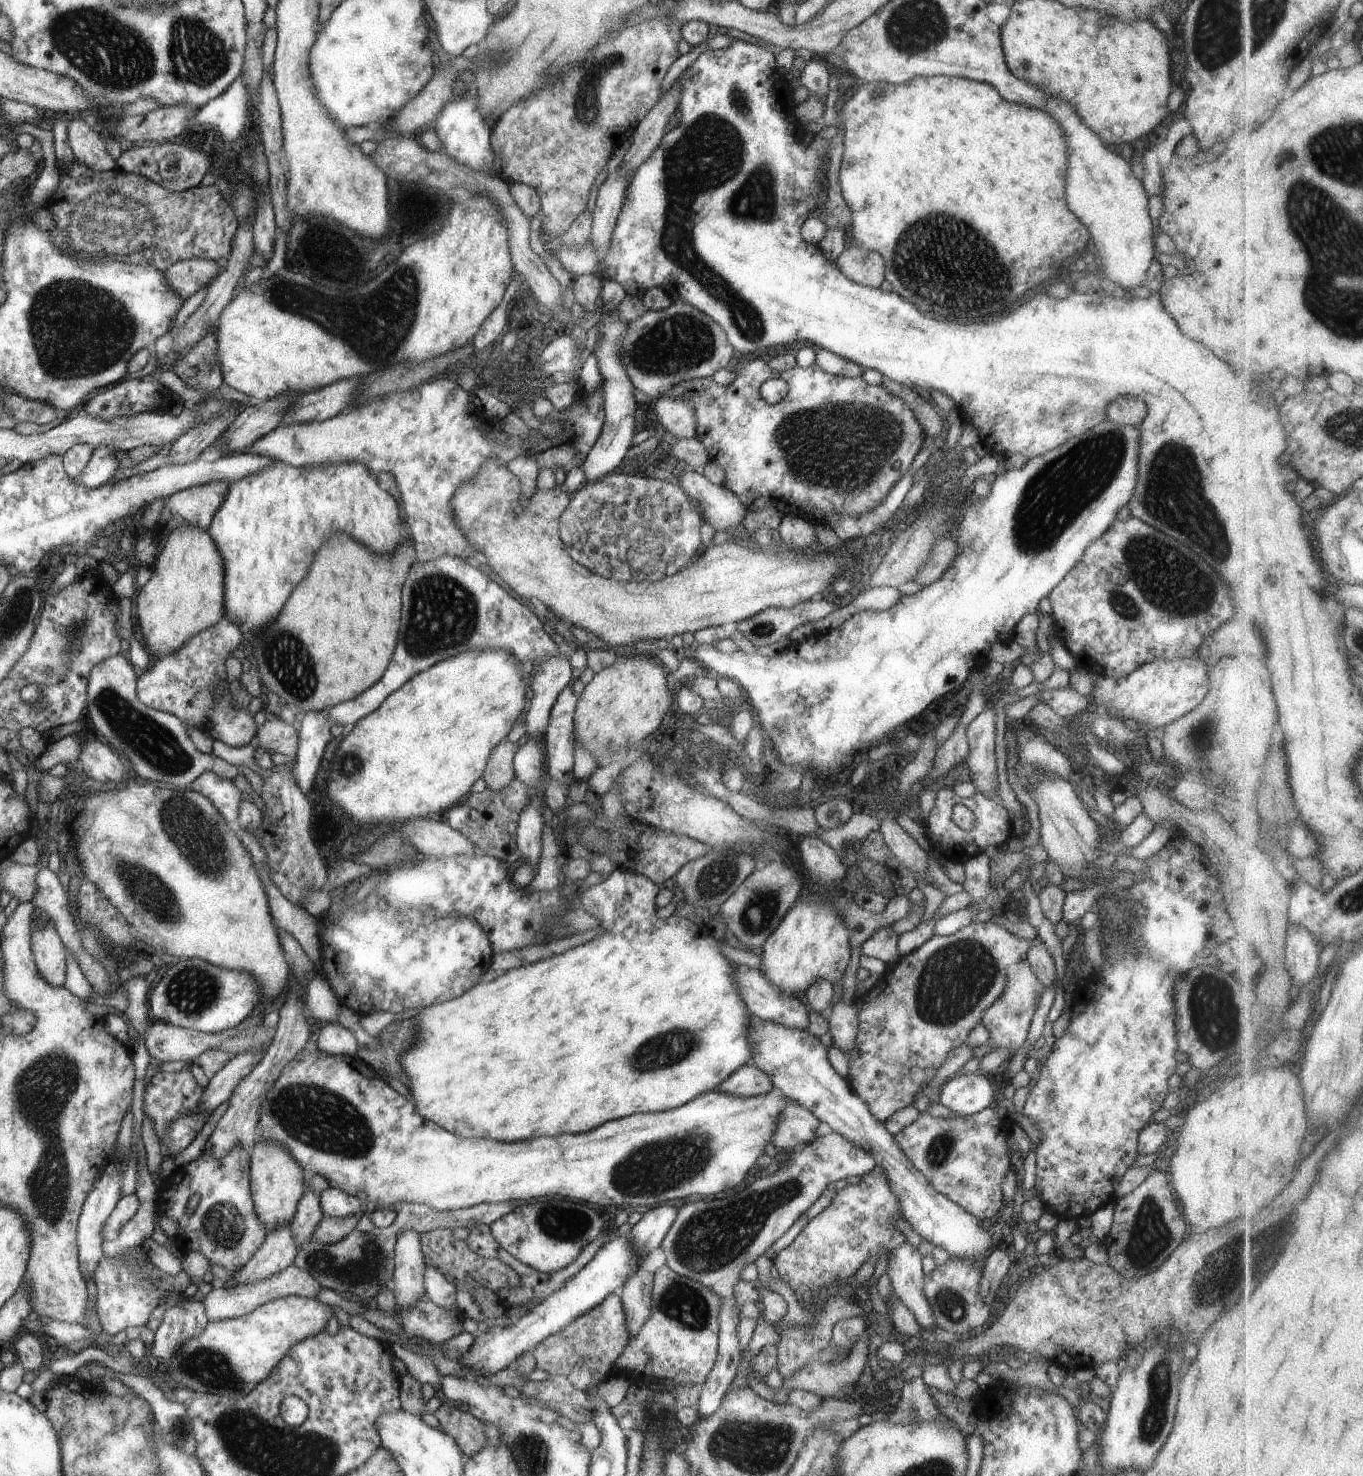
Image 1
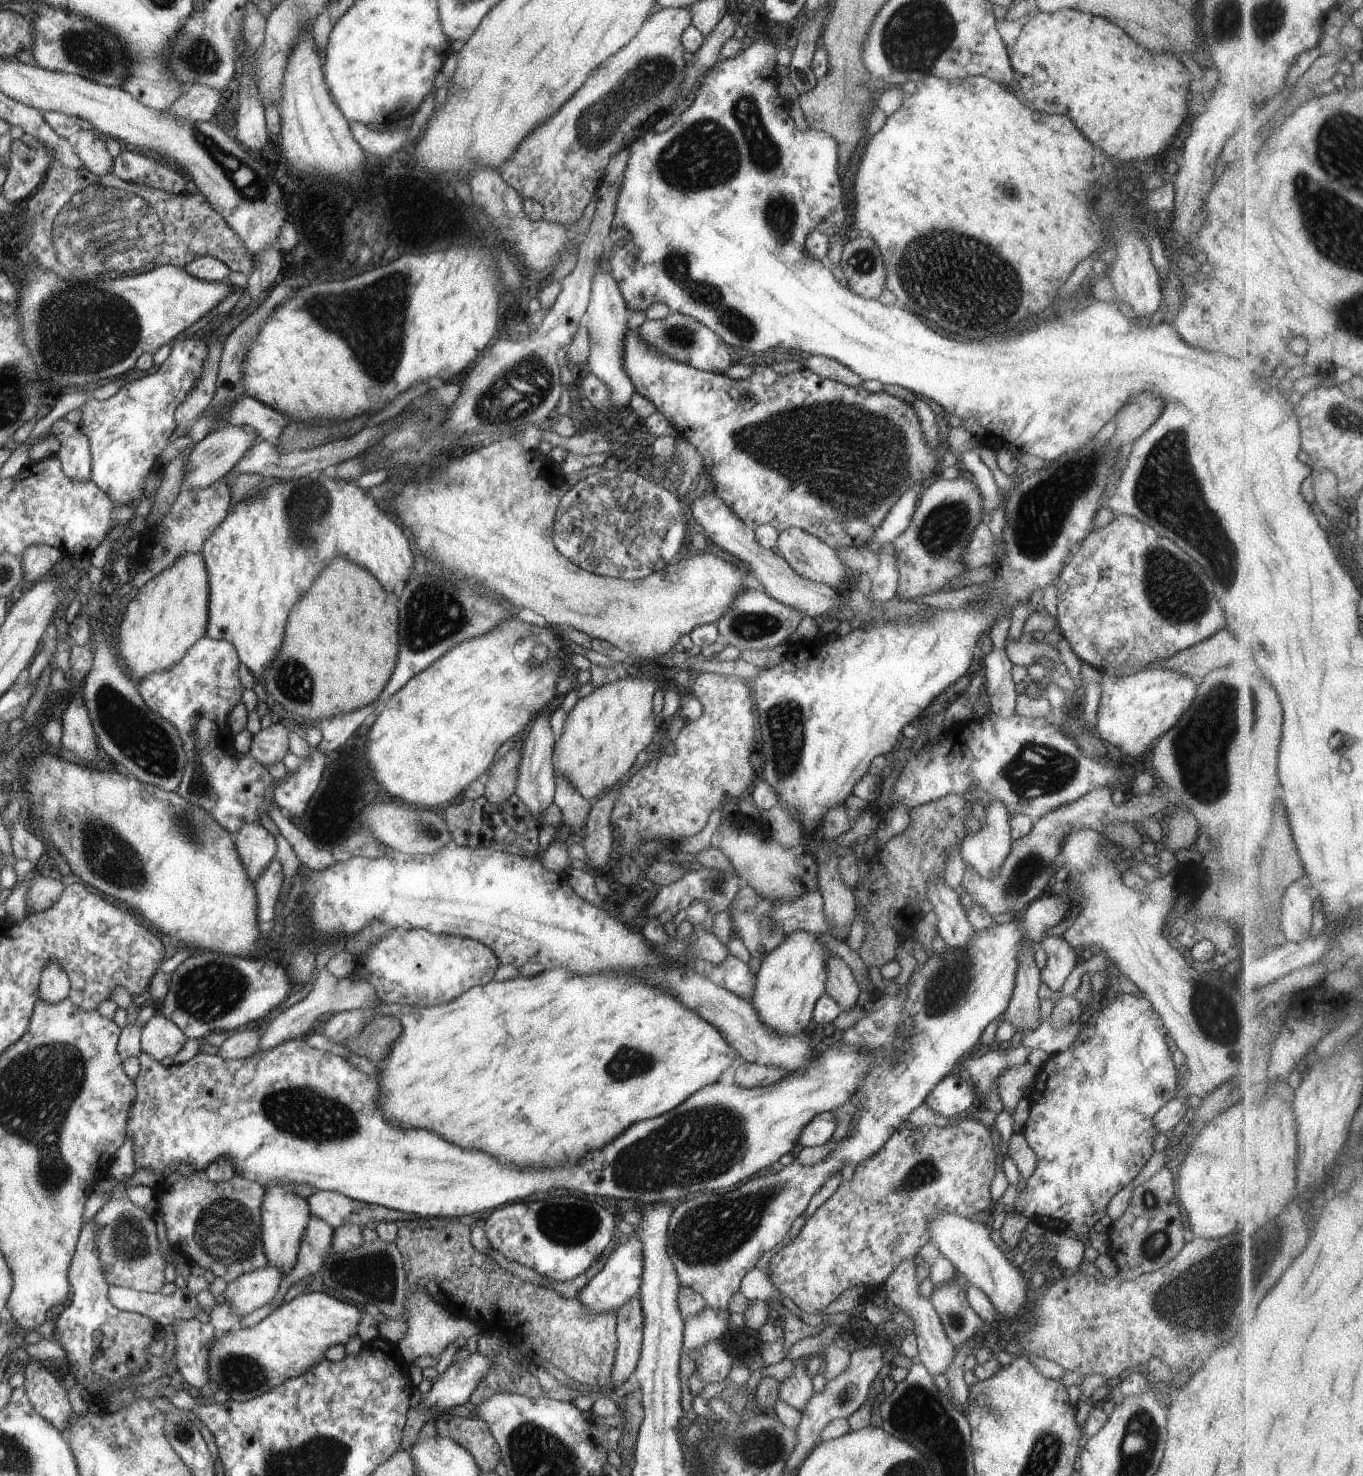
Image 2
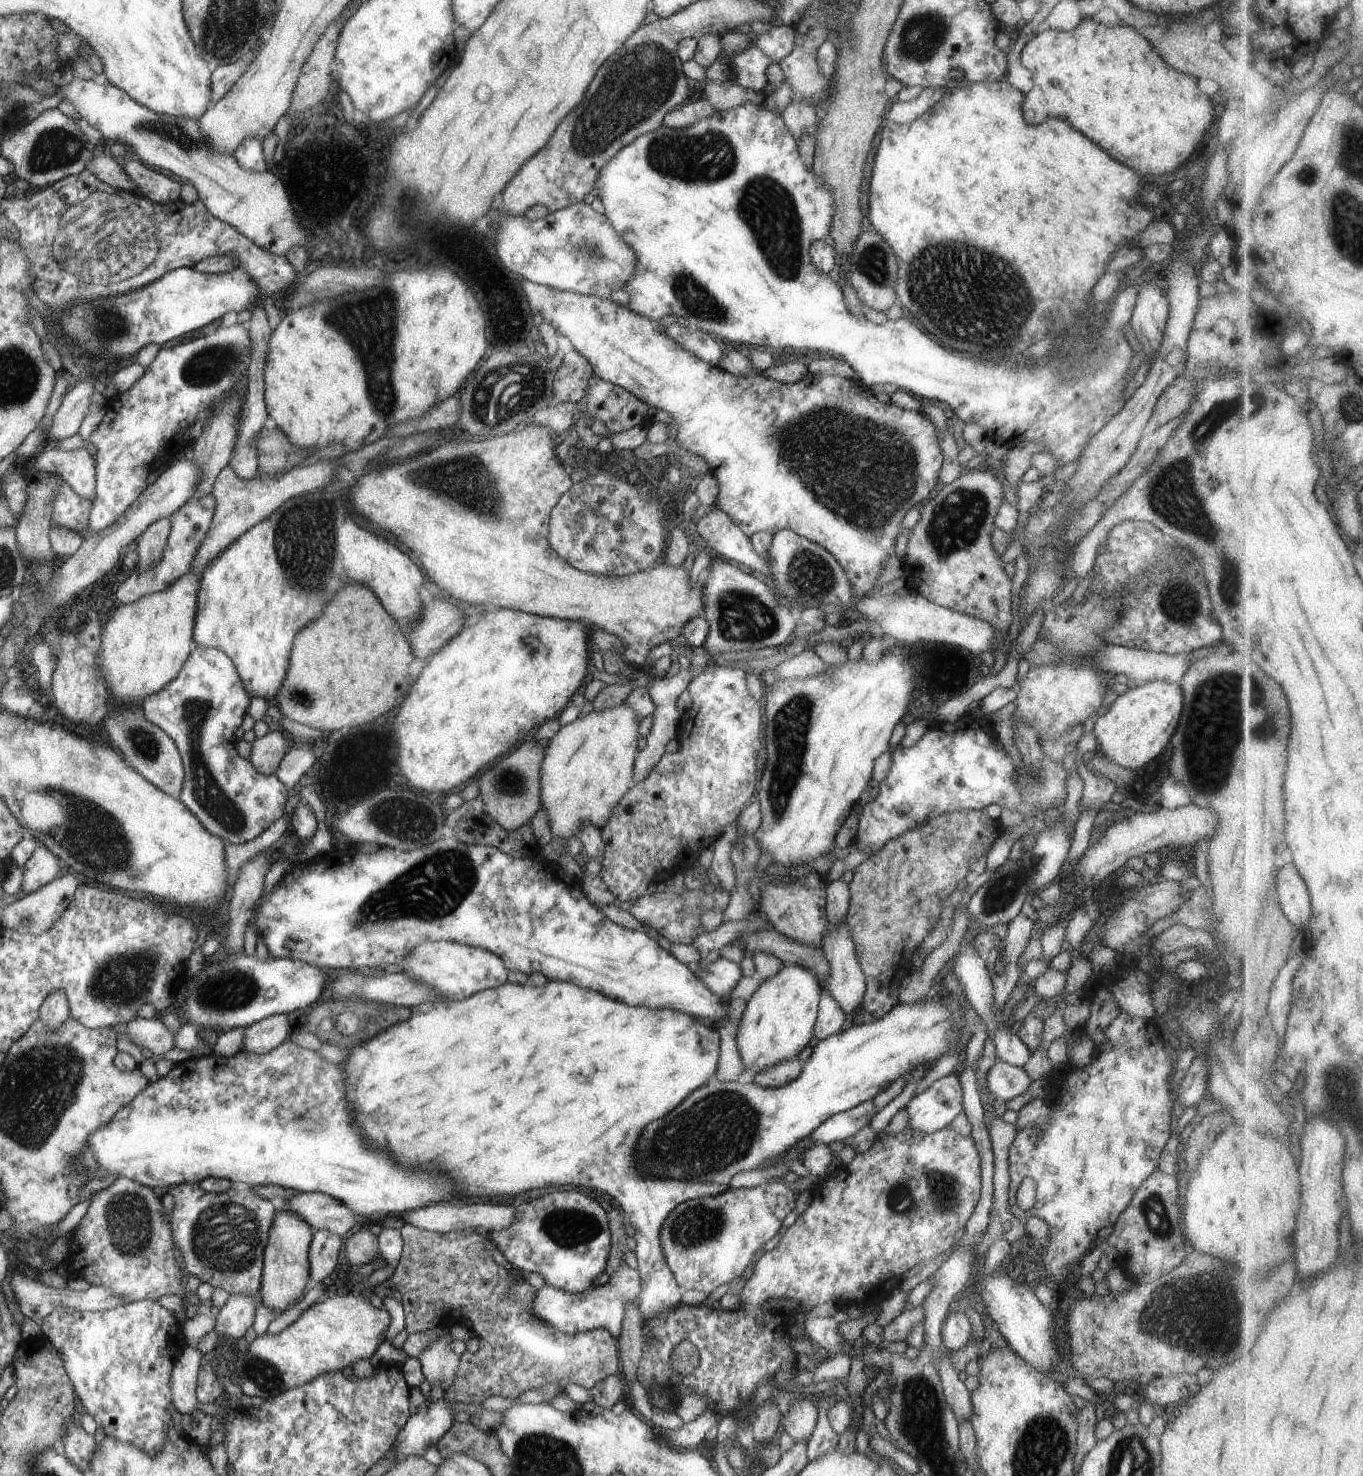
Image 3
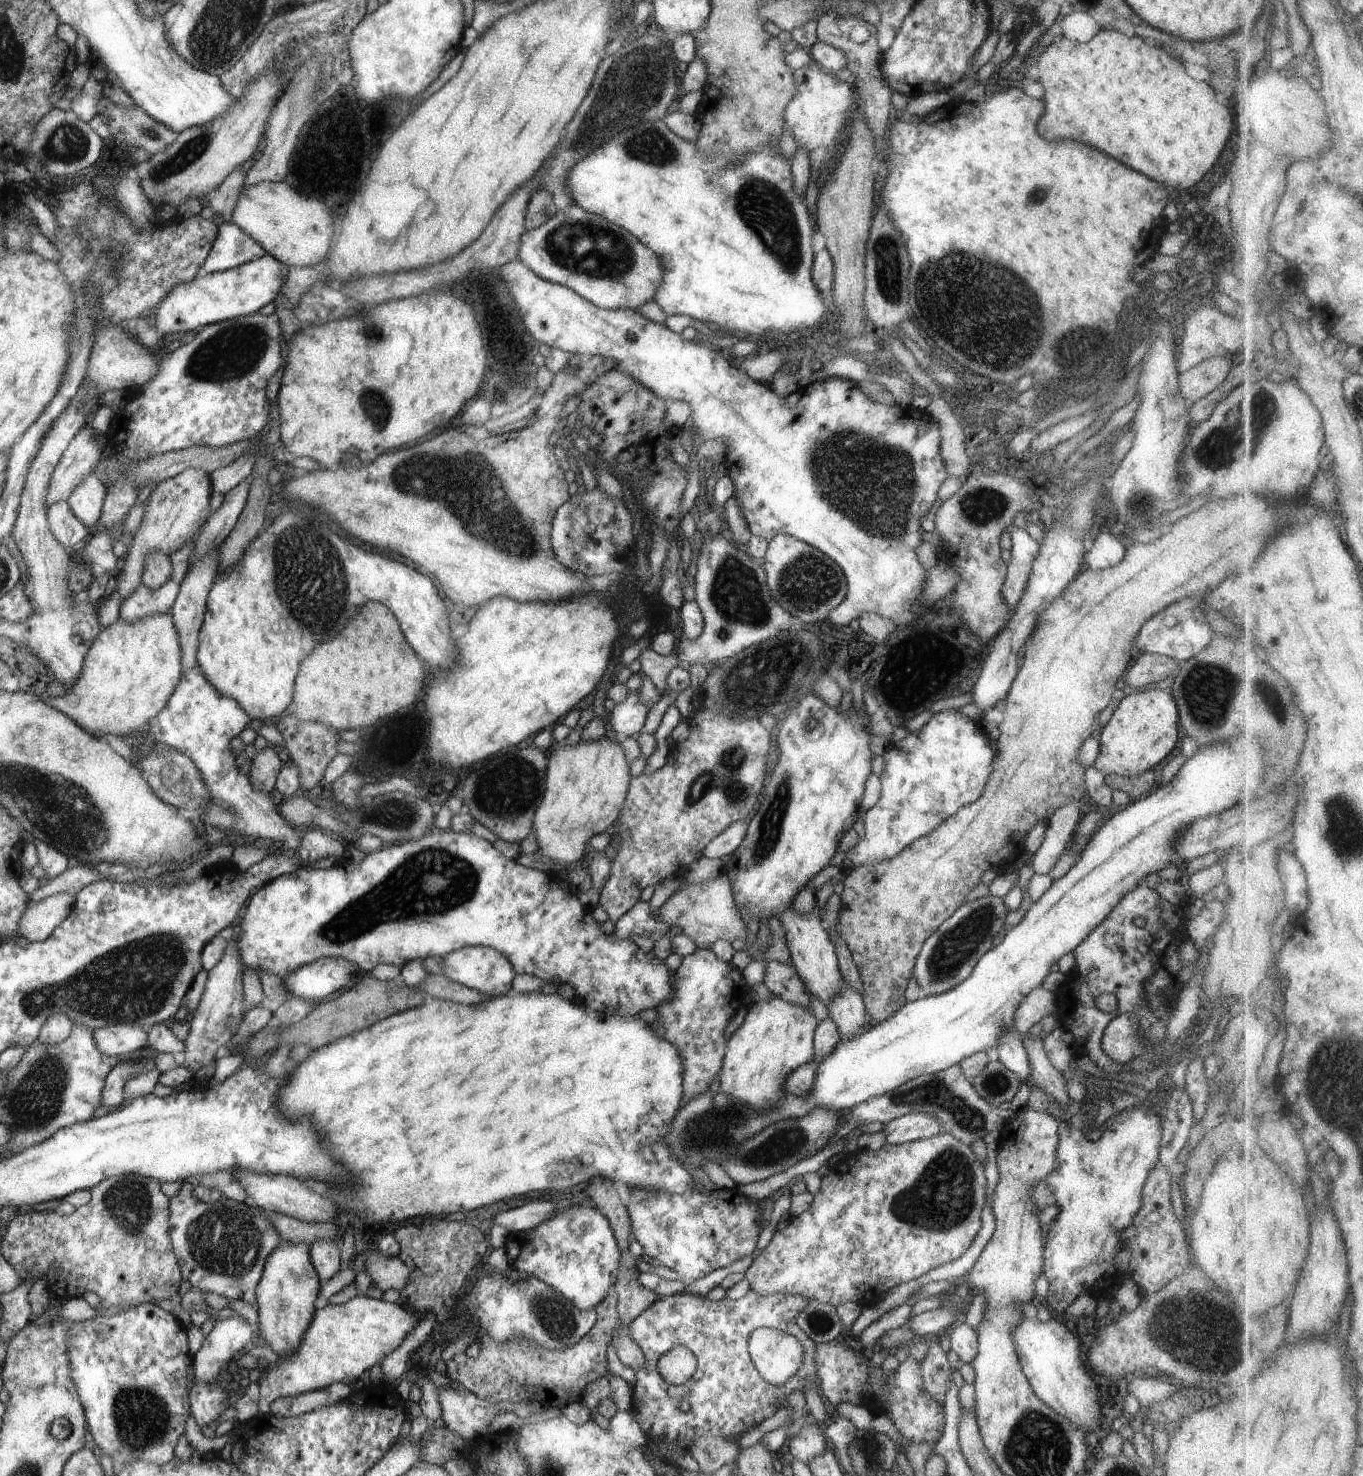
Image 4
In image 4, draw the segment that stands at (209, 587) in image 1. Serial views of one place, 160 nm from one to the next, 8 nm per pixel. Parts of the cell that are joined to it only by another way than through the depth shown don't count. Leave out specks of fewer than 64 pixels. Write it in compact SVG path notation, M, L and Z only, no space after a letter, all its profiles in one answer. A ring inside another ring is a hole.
M171 612L152 615L134 624L126 624L119 618L108 628L102 629L95 638L73 686L56 693L56 698L47 701L95 737L112 734L128 738L148 730L153 718L169 704L169 698L173 696L183 674L180 635Z

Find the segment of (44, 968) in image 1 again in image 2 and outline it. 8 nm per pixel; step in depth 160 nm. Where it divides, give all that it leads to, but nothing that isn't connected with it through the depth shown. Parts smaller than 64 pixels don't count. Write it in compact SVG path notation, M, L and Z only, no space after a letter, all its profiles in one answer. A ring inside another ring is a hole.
M49 961L40 982L40 998L55 1005L70 997L71 979L56 961Z

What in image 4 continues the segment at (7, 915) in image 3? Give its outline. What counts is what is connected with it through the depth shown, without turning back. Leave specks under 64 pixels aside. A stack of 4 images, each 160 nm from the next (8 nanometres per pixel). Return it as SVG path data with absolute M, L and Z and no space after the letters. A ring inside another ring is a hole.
M58 893L32 903L19 925L19 936L30 942L45 941L52 931L70 914L75 897Z

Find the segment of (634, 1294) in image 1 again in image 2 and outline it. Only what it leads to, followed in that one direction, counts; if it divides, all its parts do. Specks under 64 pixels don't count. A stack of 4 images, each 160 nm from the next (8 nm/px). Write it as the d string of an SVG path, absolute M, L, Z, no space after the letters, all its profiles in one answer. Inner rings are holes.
M639 1298L626 1302L616 1315L618 1346L610 1371L610 1381L616 1387L614 1390L624 1384L637 1367L644 1326L644 1313Z

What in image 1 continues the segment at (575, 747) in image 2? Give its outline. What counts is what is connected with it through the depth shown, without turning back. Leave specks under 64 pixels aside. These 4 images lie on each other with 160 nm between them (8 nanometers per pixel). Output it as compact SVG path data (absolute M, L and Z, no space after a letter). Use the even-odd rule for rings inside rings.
M644 654L620 659L622 660L617 660L613 665L596 673L585 685L573 716L573 735L577 740L577 746L582 746L594 756L596 768L623 758L630 749L637 748L654 730L663 726L669 720L667 713L674 698L674 694L670 694L666 686L668 669L656 658Z

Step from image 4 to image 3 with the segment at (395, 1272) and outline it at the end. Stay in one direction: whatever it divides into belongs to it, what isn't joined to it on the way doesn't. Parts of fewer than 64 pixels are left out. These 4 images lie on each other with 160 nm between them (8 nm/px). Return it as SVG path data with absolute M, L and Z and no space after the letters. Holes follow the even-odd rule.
M362 1229L352 1234L346 1240L344 1256L348 1266L352 1267L361 1267L372 1261L376 1262L376 1259L381 1256L377 1236L370 1233L369 1229Z

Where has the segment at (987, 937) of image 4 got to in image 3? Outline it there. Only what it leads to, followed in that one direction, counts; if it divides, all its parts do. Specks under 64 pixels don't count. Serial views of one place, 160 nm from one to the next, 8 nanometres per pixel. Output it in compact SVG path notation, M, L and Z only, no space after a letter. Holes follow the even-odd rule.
M1063 815L1054 828L1046 828L1039 832L1037 841L1031 851L1022 852L1022 858L1016 863L1010 858L1000 865L990 880L987 880L972 895L968 903L968 912L975 922L976 928L970 928L962 937L961 944L972 943L978 934L983 933L986 926L994 924L1009 924L1012 922L1024 905L1026 894L1036 894L1042 887L1049 885L1052 881L1059 880L1062 864L1067 859L1070 850L1070 838L1066 833Z

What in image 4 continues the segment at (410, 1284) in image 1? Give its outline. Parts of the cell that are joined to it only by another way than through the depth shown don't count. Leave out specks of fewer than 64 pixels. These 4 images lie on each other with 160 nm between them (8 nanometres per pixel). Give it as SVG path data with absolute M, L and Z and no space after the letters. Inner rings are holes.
M455 1382L454 1386L446 1387L439 1390L439 1401L442 1409L442 1420L444 1420L445 1427L451 1433L456 1433L458 1436L466 1441L466 1443L472 1442L474 1439L484 1436L487 1433L490 1422L494 1420L496 1414L500 1412L514 1412L522 1418L534 1417L539 1414L540 1410L536 1404L530 1403L509 1403L501 1402L494 1403L483 1401L475 1394L472 1394L465 1386Z

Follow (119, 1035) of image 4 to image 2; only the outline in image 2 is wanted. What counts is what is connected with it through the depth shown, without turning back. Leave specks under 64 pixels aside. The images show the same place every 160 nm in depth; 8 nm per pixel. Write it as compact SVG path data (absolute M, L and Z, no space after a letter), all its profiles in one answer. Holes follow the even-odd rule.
M158 1014L145 1022L141 1030L141 1052L160 1061L180 1052L187 1040L187 1036L172 1020Z

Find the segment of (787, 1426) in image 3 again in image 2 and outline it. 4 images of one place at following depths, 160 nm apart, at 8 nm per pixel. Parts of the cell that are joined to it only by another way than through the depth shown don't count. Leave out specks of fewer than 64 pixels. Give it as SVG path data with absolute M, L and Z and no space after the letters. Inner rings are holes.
M794 1362L792 1375L779 1385L779 1399L801 1413L815 1393L805 1362Z

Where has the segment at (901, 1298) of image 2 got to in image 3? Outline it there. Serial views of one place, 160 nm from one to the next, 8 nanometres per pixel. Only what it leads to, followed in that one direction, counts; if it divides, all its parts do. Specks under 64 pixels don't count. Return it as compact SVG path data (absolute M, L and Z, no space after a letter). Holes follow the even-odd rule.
M948 1352L937 1357L943 1393L959 1424L968 1423L973 1413L971 1392L966 1388L964 1382L960 1381L959 1373L952 1366L951 1356L952 1352Z

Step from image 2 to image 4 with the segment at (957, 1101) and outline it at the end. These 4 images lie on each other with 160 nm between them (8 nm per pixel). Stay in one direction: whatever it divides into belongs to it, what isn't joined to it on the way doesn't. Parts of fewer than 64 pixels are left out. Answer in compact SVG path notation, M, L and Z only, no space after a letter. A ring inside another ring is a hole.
M910 1113L886 1123L881 1131L889 1145L903 1145L937 1135L943 1131L943 1126L936 1117L924 1113Z

